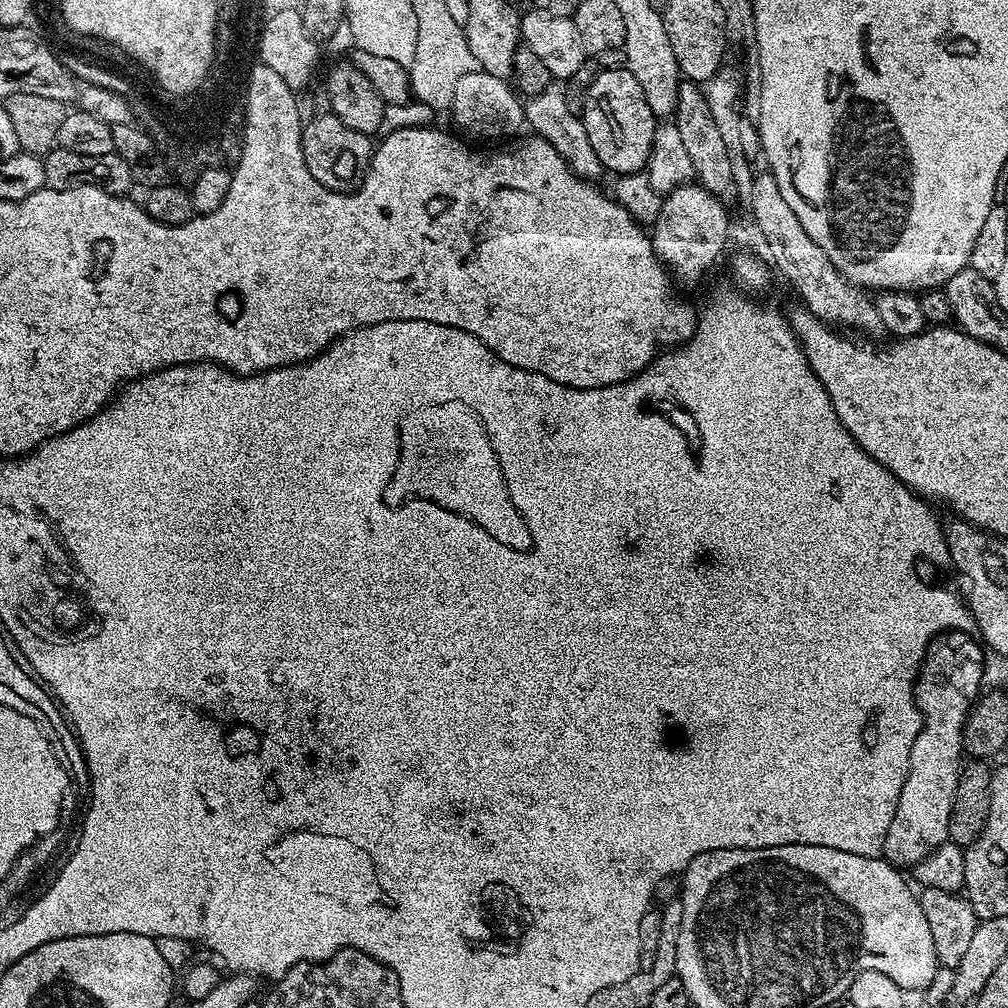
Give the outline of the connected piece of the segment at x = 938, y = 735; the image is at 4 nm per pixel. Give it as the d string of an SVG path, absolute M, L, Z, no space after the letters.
M952 630L937 636L924 654L924 663L920 665L915 687L916 704L920 707L922 717L920 733L918 738L914 738L908 763L909 774L904 780L896 813L884 839L883 859L893 866L905 866L904 864L915 866L921 860L925 860L937 846L948 840L948 819L962 767L960 756L962 757L964 752L964 724L968 721L968 713L971 712L973 704L981 695L980 684L985 683L986 659L984 660L983 651L985 652L985 649L975 635L961 630Z

